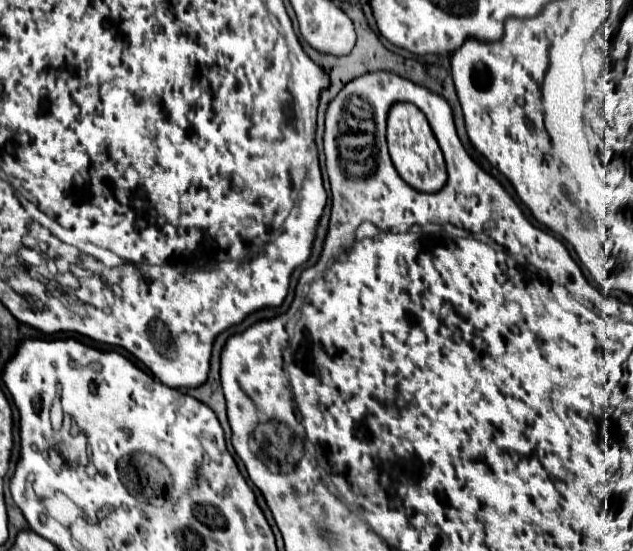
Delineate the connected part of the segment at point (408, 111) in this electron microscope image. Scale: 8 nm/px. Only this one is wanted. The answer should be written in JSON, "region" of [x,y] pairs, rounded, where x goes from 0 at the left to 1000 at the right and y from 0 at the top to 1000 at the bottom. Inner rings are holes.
{"region":[[[624,187],[611,212],[611,263],[633,323],[662,347],[694,347],[706,328],[703,289],[671,209],[649,187]]]}

